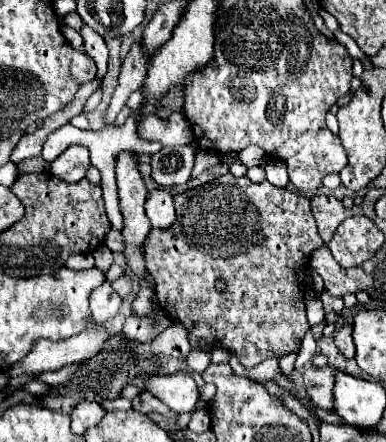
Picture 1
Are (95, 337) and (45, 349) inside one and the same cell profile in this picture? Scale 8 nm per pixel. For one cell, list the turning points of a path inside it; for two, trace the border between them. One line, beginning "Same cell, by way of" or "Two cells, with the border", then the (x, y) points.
Same cell, by way of (68, 349)

